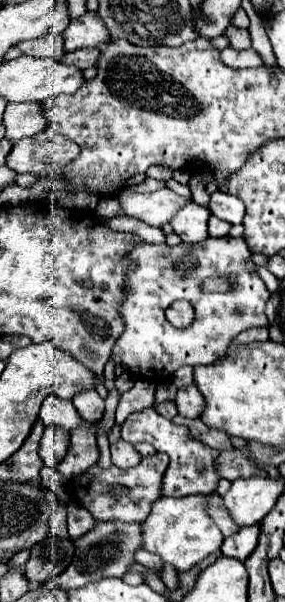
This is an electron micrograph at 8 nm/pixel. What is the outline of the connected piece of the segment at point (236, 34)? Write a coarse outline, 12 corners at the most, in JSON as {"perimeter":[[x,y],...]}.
{"perimeter":[[227,27],[225,35],[233,49],[249,49],[247,29]]}

